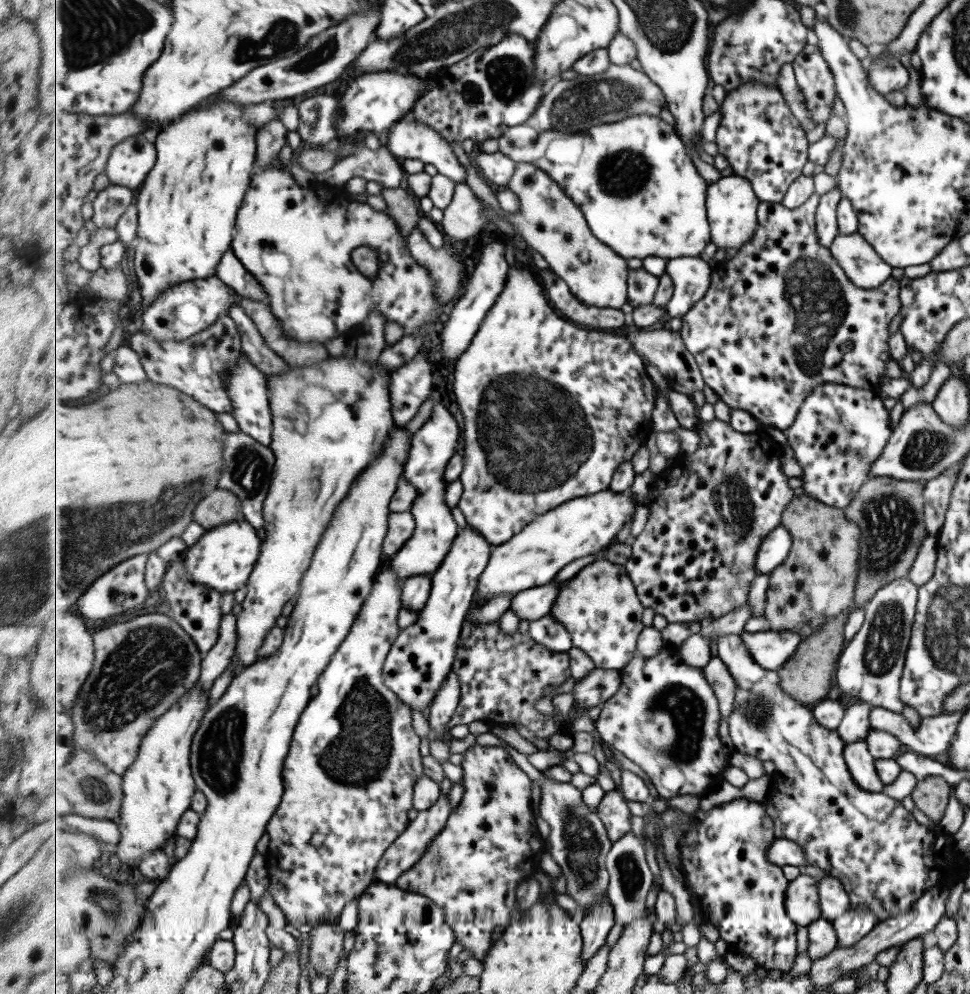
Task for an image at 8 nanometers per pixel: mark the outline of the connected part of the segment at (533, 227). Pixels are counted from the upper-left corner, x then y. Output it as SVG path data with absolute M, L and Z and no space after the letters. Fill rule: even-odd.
M518 162L517 171L507 188L513 190L521 202L519 213L505 212L504 218L513 224L514 230L524 239L524 241L542 255L542 258L549 264L553 272L560 275L568 282L572 293L576 295L585 305L599 308L620 309L623 304L628 303L628 278L630 269L627 267L626 258L618 252L612 250L598 240L581 208L561 189L561 186L547 174L528 162Z

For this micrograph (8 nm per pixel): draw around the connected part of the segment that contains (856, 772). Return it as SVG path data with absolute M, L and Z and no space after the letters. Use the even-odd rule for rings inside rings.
M865 739L847 744L843 755L853 782L865 792L881 794L884 785L877 778L874 758L868 754Z

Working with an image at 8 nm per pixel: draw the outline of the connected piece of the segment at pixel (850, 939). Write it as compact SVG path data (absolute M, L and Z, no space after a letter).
M854 905L830 921L836 935L836 946L849 948L878 924L877 915L867 907Z

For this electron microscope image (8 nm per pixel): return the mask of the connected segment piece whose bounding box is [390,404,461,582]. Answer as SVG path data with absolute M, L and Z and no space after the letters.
M434 404L430 417L412 437L408 464L404 466L404 478L418 490L410 510L416 520L416 529L414 535L392 557L390 563L403 582L406 578L436 573L460 534L458 522L446 498L449 483L446 481L446 468L449 461L457 455L459 438L461 430L457 420L445 405L440 404Z

